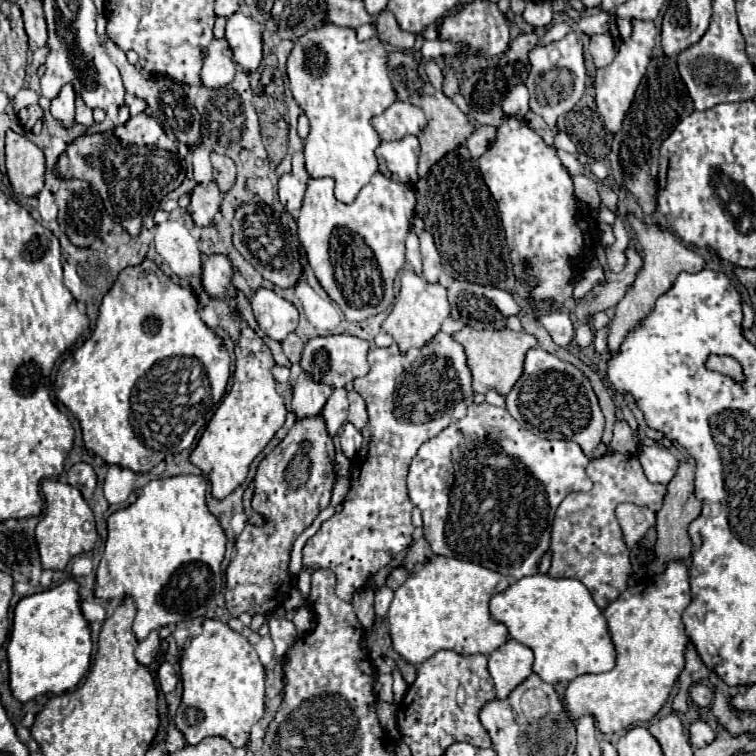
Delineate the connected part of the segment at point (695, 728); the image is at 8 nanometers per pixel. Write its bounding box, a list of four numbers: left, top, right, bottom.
[689,721,715,749]

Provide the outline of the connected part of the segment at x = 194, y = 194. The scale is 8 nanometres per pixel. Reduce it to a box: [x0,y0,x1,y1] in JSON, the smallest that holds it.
[191,181,221,227]

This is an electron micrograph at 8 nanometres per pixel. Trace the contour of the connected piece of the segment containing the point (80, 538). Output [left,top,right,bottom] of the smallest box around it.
[37,479,97,571]

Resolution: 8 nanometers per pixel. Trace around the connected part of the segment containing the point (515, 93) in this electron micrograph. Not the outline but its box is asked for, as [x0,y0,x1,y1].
[501,85,529,117]

